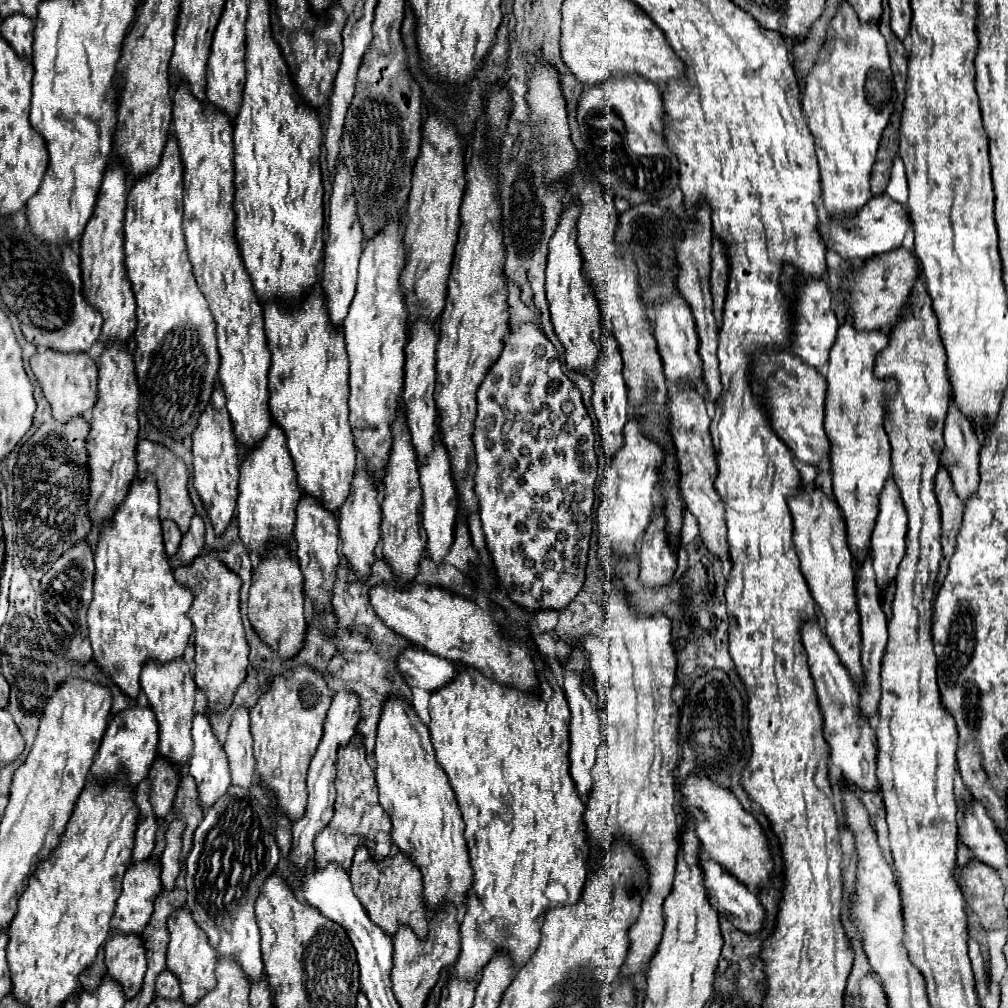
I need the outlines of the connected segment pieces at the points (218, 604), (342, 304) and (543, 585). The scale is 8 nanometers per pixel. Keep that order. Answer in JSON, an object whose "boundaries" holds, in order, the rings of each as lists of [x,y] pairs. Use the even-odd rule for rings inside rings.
{"boundaries":[[[[214,550],[200,554],[188,566],[178,566],[174,574],[178,580],[182,580],[182,584],[188,584],[194,590],[194,602],[190,608],[196,646],[194,680],[206,692],[210,708],[220,712],[232,704],[236,688],[246,678],[250,648],[240,616],[242,580],[218,558],[218,552]]],[[[340,156],[336,164],[336,174],[334,174],[334,192],[330,196],[330,224],[328,224],[328,240],[324,246],[324,276],[322,276],[322,288],[328,300],[330,320],[336,326],[342,326],[348,314],[350,302],[354,298],[354,292],[356,292],[356,276],[358,276],[358,260],[362,254],[362,240],[364,236],[360,228],[352,176],[348,172],[344,158]]],[[[522,322],[516,328],[510,330],[504,350],[500,358],[494,362],[490,372],[486,374],[484,382],[478,388],[478,416],[474,422],[474,452],[476,452],[476,476],[474,476],[474,492],[480,502],[480,518],[482,518],[482,530],[486,536],[486,546],[492,556],[492,564],[496,570],[496,576],[500,580],[500,586],[508,592],[510,600],[518,606],[526,608],[552,608],[562,610],[568,606],[568,602],[580,592],[584,584],[584,568],[586,568],[586,556],[588,556],[588,542],[592,534],[592,504],[594,504],[594,482],[598,476],[598,456],[594,452],[594,428],[592,420],[588,416],[588,410],[582,402],[582,394],[578,386],[564,374],[560,354],[556,346],[548,340],[548,336],[542,332],[538,324]]]]}

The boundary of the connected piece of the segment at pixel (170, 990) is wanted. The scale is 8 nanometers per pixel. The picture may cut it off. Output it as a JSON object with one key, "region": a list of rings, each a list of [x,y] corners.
{"region":[[[164,970],[156,980],[156,996],[162,998],[180,998],[180,980],[174,972]]]}

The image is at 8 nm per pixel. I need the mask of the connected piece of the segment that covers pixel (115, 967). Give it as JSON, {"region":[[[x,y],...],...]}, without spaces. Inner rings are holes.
{"region":[[[114,930],[104,950],[108,966],[106,974],[120,980],[126,998],[136,996],[146,972],[146,950],[142,938],[138,934],[122,934]]]}

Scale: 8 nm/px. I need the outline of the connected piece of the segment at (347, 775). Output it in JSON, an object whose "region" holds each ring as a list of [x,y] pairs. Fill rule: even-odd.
{"region":[[[356,732],[346,746],[338,748],[336,756],[336,804],[334,816],[324,830],[318,832],[314,846],[316,846],[316,864],[318,868],[326,862],[338,862],[342,868],[352,864],[352,856],[356,846],[368,846],[374,858],[386,858],[392,848],[392,822],[390,816],[378,802],[378,786],[374,778],[374,770],[366,762],[366,748],[362,742],[360,732]]]}

